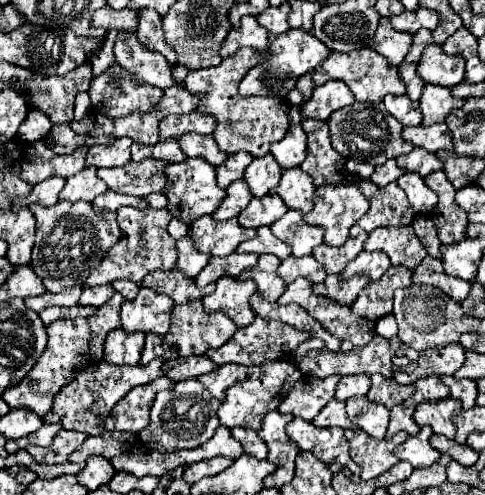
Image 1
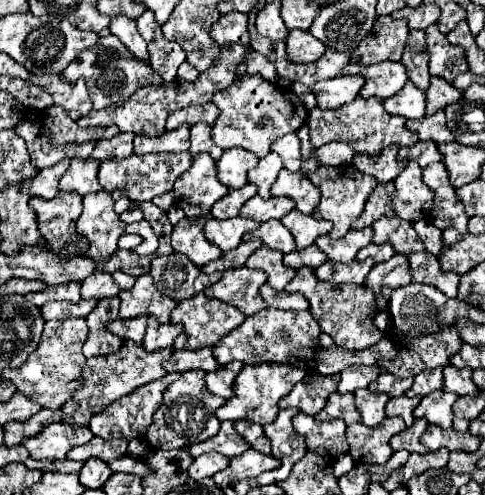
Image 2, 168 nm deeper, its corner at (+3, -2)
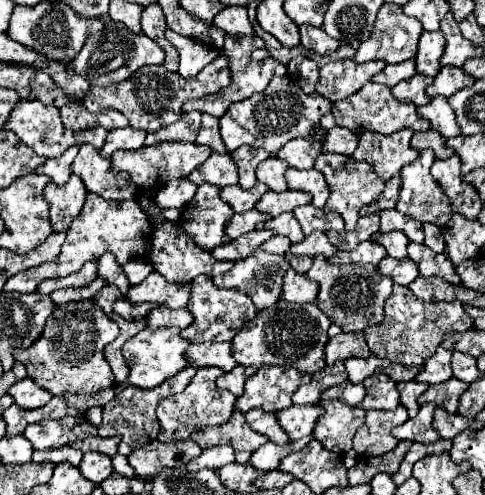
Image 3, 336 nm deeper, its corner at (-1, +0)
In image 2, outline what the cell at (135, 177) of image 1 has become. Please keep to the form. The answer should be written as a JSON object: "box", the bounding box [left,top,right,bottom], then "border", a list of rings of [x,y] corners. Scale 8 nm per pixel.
{"box":[99,154,191,202],"border":[[[145,154],[145,156],[129,156],[129,158],[113,158],[111,162],[101,162],[99,166],[99,184],[103,190],[113,192],[115,188],[127,190],[127,198],[135,202],[153,200],[159,194],[165,194],[173,188],[175,180],[191,166],[191,154]]]}

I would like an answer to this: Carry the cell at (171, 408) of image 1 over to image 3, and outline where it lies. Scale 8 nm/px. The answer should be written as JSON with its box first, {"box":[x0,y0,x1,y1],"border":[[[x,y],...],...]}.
{"box":[157,366,237,440],"border":[[[215,366],[197,368],[197,374],[181,394],[161,400],[161,404],[157,406],[157,418],[161,422],[159,440],[185,440],[191,436],[191,432],[197,432],[203,426],[219,426],[231,418],[237,398],[231,392],[215,386],[215,380],[221,374],[223,370]]]}

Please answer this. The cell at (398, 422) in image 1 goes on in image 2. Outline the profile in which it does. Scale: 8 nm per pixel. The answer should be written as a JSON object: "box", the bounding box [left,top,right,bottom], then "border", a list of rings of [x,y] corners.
{"box":[385,396,421,428],"border":[[[407,396],[391,398],[391,400],[387,402],[385,414],[387,414],[389,418],[401,416],[401,418],[405,420],[407,428],[411,428],[411,426],[413,426],[413,422],[415,422],[415,418],[413,418],[413,410],[415,410],[415,406],[419,404],[419,400],[421,400],[421,398],[417,398],[417,396],[415,396],[415,398],[407,398]]]}

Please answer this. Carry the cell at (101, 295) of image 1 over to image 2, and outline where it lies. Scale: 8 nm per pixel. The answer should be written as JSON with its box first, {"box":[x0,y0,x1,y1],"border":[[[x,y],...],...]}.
{"box":[81,274,119,300],"border":[[[93,274],[91,278],[87,278],[87,282],[81,284],[81,298],[89,300],[89,298],[109,298],[109,296],[117,296],[119,294],[119,286],[113,282],[113,278],[109,274]]]}

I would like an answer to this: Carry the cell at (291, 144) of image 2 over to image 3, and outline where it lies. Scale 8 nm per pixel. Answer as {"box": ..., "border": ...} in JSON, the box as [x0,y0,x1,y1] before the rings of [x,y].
{"box":[277,124,325,170],"border":[[[317,124],[317,126],[311,130],[311,136],[309,136],[309,138],[289,140],[289,142],[277,152],[277,158],[283,160],[283,162],[287,162],[287,164],[293,166],[293,168],[299,168],[299,170],[313,168],[317,156],[321,154],[323,142],[325,142],[325,130],[323,130],[321,124]]]}

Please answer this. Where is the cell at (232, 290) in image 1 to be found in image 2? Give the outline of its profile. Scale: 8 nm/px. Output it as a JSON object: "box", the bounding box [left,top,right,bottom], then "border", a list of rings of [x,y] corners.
{"box":[205,268,267,316],"border":[[[231,268],[223,272],[223,278],[205,290],[207,298],[217,298],[239,308],[245,316],[253,316],[255,312],[265,308],[263,298],[259,298],[259,288],[265,284],[267,276],[261,270]]]}

